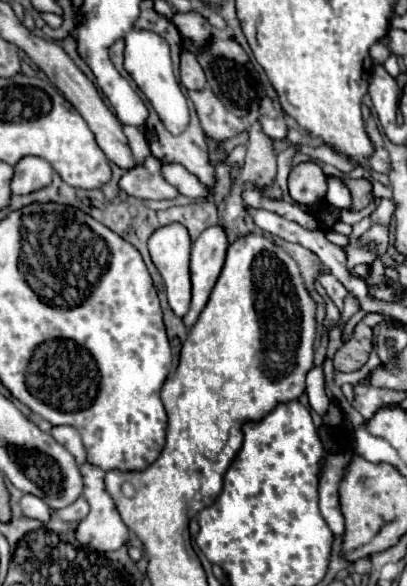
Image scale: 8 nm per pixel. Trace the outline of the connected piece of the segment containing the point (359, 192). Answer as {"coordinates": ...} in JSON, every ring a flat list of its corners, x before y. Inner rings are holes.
{"coordinates":[[345,178,343,182,347,184,347,188,351,192,351,198,353,198,349,210,361,210,363,206,367,206,367,202,373,200,371,198,371,190,367,186,367,180,351,180,351,178]]}

